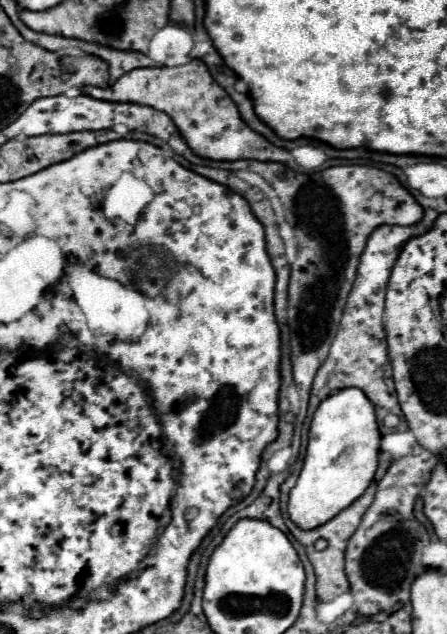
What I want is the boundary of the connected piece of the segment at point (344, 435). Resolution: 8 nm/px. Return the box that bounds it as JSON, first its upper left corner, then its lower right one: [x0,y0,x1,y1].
[287,389,379,529]

